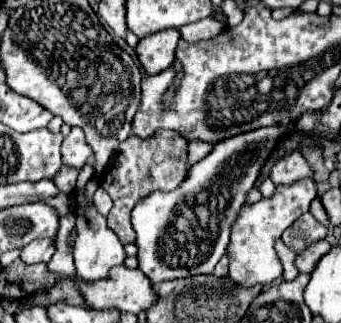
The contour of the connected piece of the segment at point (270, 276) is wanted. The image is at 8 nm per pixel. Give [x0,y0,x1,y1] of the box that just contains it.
[228,179,316,287]

